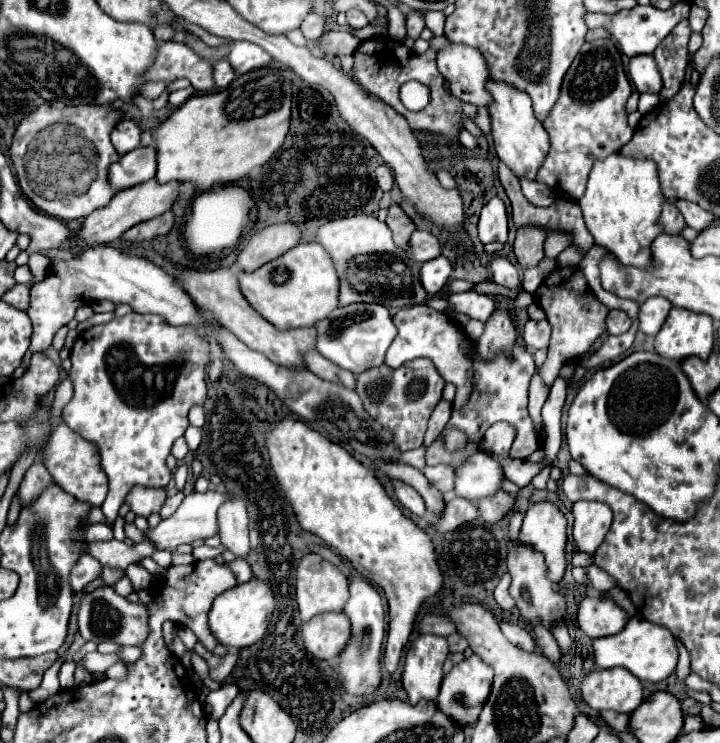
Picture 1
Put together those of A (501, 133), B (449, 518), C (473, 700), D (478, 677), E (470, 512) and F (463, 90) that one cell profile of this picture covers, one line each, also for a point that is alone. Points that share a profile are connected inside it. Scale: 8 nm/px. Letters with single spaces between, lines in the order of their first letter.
A
B E
C D
F

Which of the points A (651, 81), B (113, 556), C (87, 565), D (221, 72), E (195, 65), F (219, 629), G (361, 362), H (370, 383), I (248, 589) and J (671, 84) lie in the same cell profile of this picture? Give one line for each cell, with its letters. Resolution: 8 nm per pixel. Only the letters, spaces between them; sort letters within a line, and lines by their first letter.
A
B
C
D
E
F I
G
H
J

